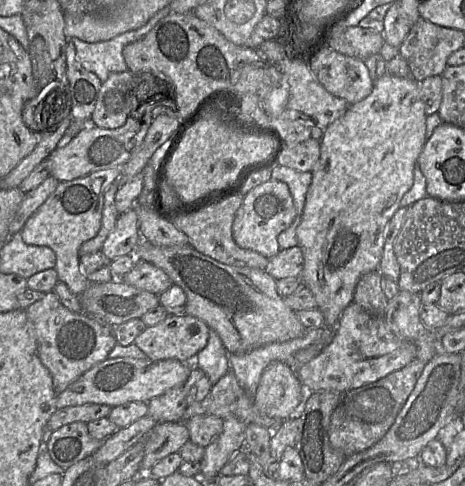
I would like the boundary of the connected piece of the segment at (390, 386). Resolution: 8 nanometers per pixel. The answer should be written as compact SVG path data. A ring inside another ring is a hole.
M414 360L409 365L361 387L344 391L331 413L329 441L346 457L363 451L377 442L393 424L398 412L412 393L426 363Z

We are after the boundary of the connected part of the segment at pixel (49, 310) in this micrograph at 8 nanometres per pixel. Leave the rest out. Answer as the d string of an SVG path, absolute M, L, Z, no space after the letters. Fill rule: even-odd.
M54 291L26 309L29 323L37 343L38 355L52 375L57 393L64 391L91 367L108 358L117 344L112 328L85 313L74 313L67 309Z

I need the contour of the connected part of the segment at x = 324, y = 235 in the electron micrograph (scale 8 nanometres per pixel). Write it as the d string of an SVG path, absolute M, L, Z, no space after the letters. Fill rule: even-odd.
M385 73L373 81L371 93L363 100L349 105L346 112L327 126L320 140L320 157L312 170L312 181L306 194L306 202L302 220L297 228L297 238L304 255L304 267L301 273L300 282L308 287L313 293L317 308L324 316L325 327L335 329L343 311L353 303L354 291L357 283L365 274L379 269L383 254L383 248L387 236L387 226L390 219L400 208L400 201L404 194L412 187L414 182L414 168L417 159L425 145L426 114L424 104L419 91L419 82L413 78L400 78Z

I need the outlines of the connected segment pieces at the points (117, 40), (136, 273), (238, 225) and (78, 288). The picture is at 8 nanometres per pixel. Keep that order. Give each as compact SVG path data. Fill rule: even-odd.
M167 5L152 16L142 27L122 33L110 40L89 43L78 38L69 38L76 49L78 62L105 82L112 73L128 70L123 58L126 45L143 38L159 21L171 13Z
M137 260L133 269L121 280L158 296L173 285L171 279L162 269L143 260Z
M270 179L243 197L232 226L233 239L240 248L258 252L270 259L281 250L278 235L292 224L295 216L296 210L287 184Z
M122 167L99 170L71 181L59 182L54 192L33 213L21 230L23 241L29 245L48 246L56 254L55 270L58 280L64 282L77 296L90 284L80 266L80 247L95 237L101 227L104 194L107 188L117 182Z

